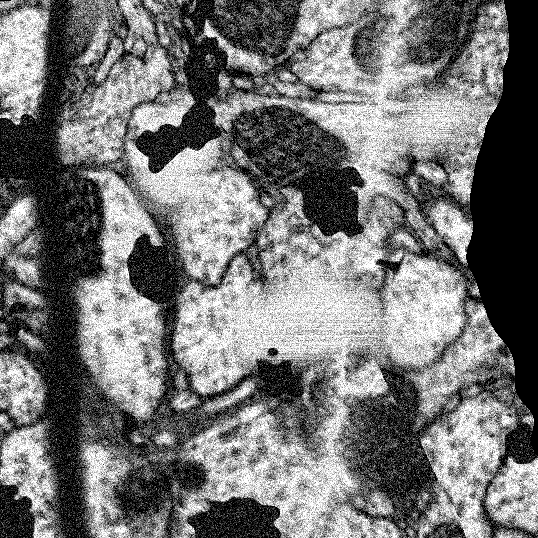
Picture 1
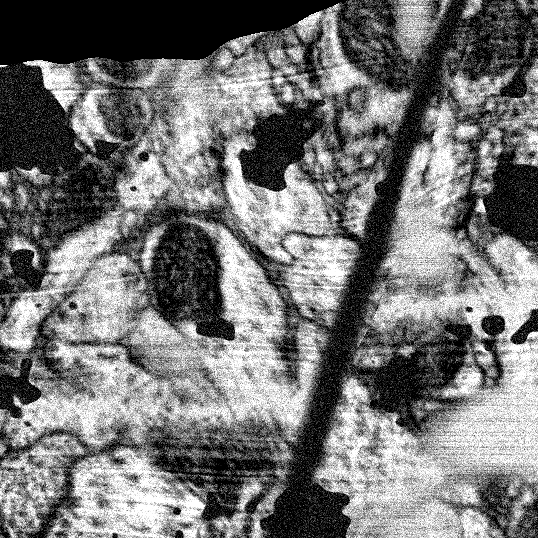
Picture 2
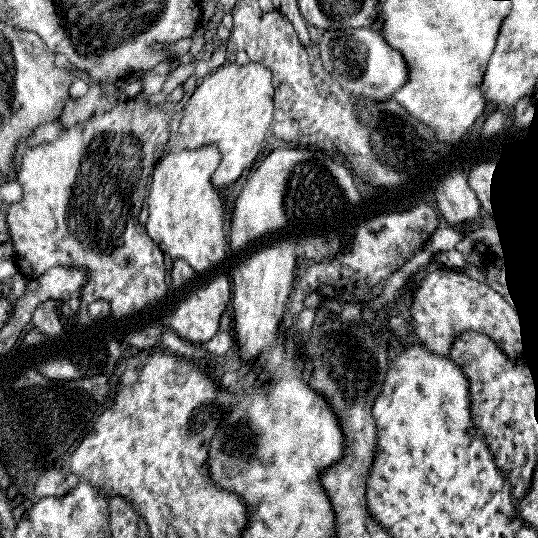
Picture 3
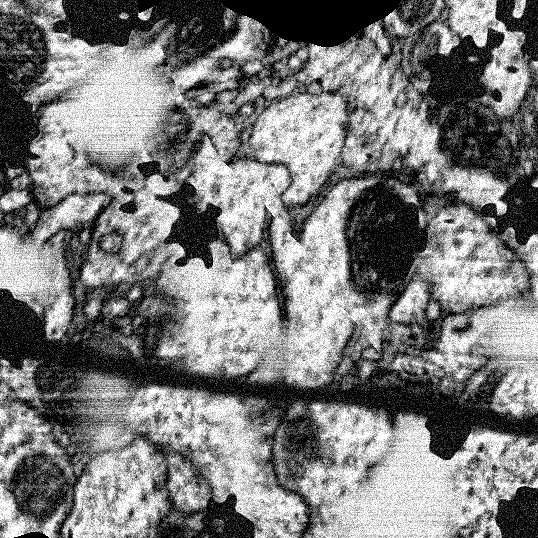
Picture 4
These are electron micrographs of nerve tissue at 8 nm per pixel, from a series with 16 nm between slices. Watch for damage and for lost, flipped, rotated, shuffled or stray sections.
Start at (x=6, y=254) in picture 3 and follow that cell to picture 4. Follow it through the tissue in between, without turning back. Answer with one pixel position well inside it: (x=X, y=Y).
(x=23, y=182)

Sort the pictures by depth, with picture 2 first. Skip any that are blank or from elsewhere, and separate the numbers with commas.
2, 4, 3, 1

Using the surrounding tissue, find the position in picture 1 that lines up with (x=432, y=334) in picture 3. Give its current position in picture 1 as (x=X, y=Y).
(x=30, y=410)

